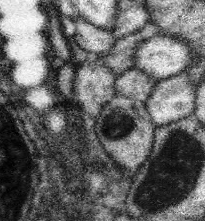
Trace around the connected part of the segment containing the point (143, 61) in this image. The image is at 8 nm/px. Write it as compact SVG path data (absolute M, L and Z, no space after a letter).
M157 33L140 41L134 49L130 67L161 81L184 72L188 61L188 44L180 36Z

